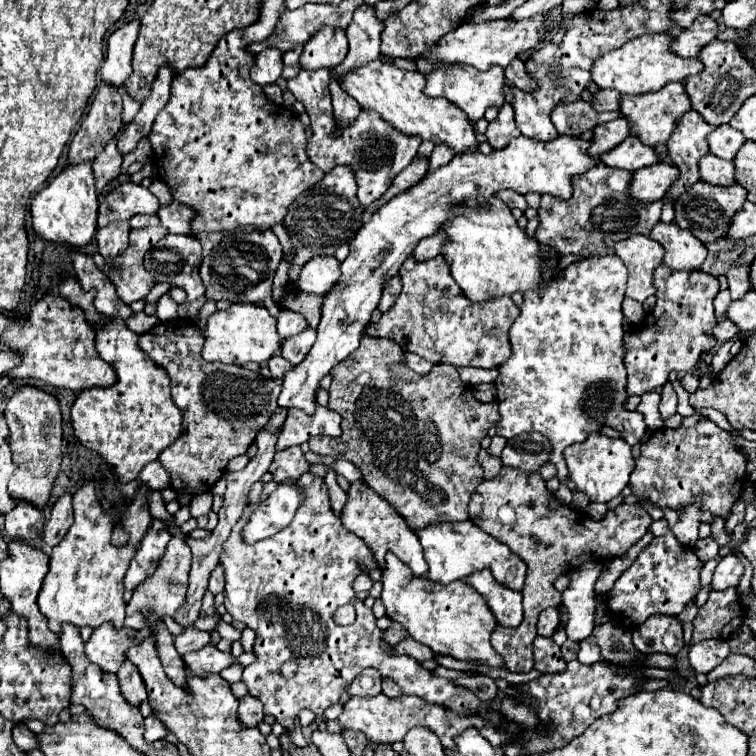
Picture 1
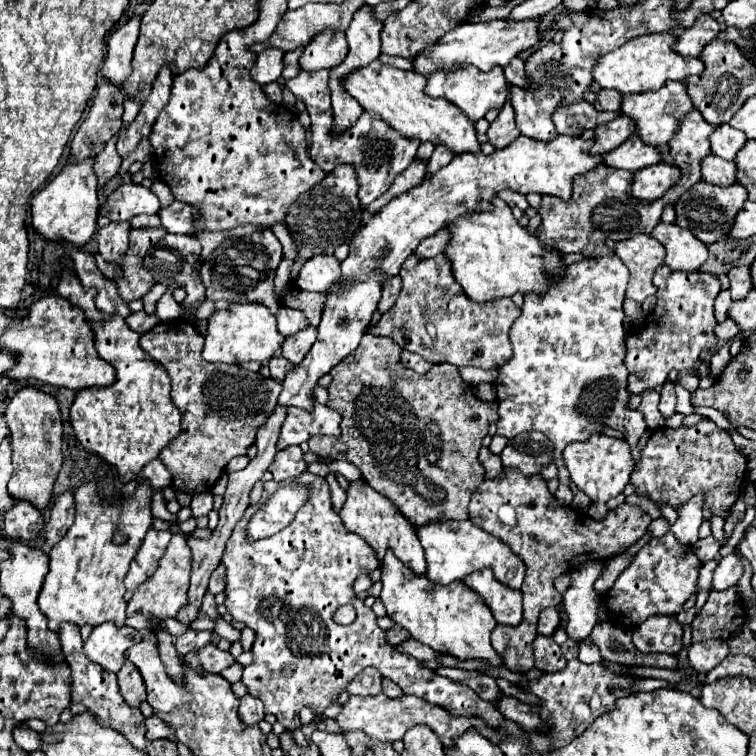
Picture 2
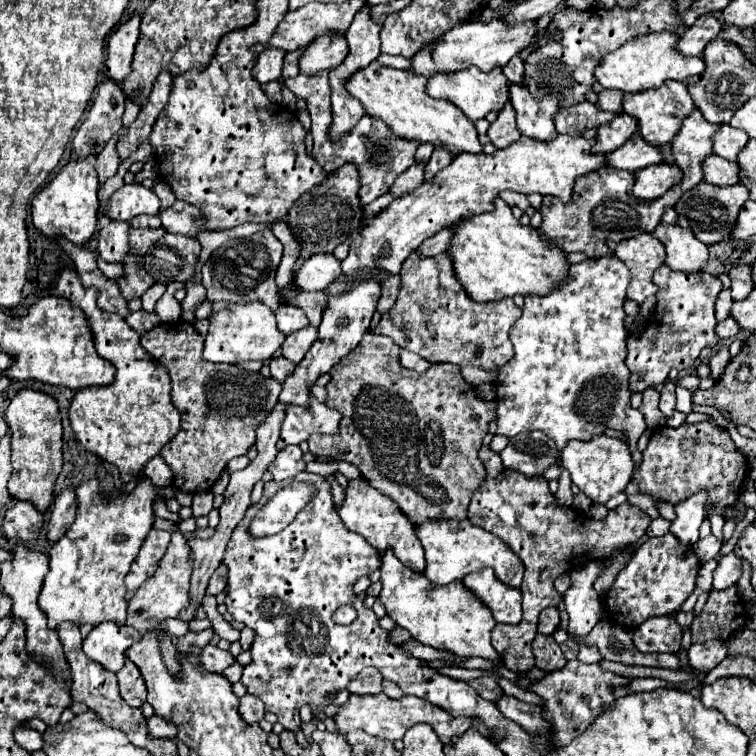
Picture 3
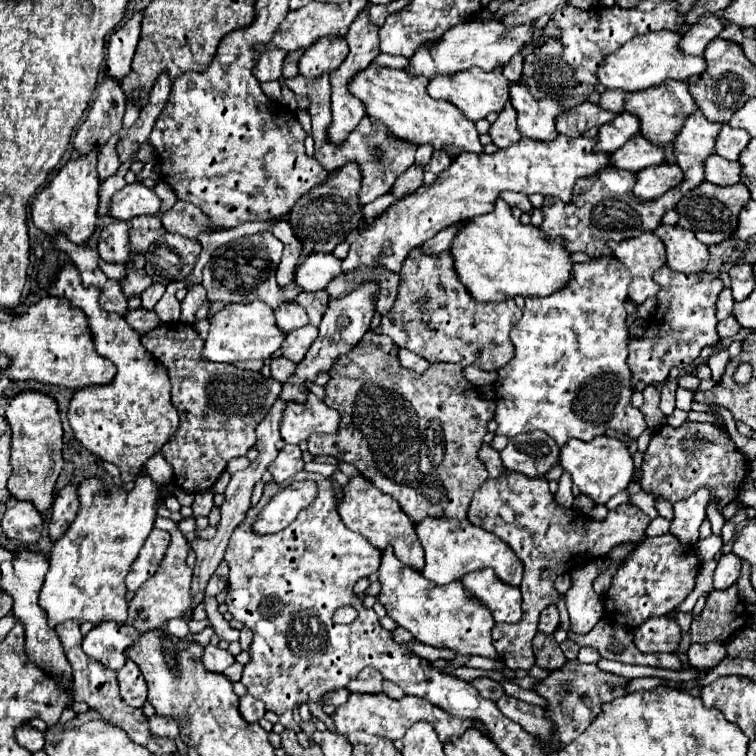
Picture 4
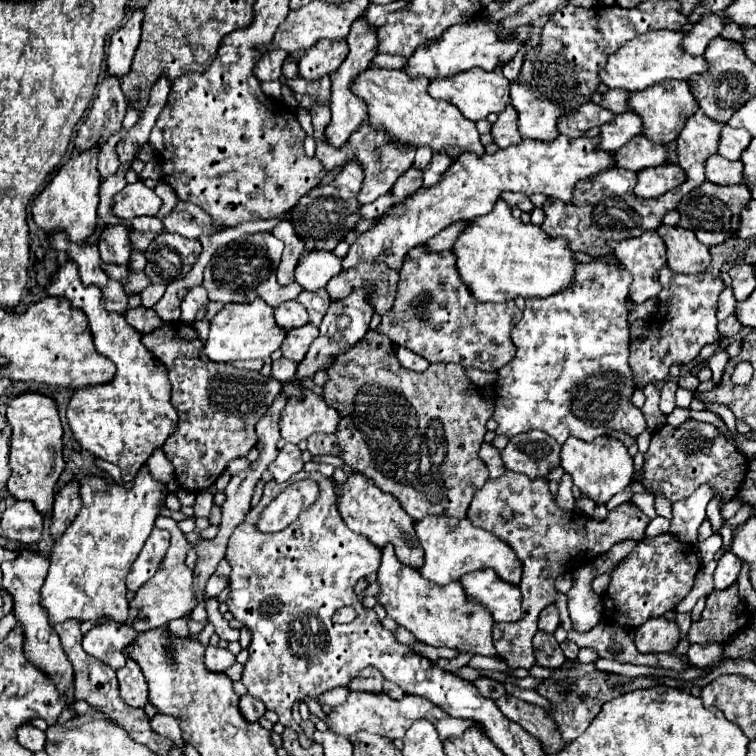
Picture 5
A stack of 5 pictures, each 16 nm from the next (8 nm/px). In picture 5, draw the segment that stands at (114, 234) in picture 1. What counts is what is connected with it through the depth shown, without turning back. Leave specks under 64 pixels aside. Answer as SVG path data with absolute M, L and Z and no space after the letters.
M110 224L102 230L98 240L100 258L108 264L128 264L130 260L130 240L128 240L128 224Z

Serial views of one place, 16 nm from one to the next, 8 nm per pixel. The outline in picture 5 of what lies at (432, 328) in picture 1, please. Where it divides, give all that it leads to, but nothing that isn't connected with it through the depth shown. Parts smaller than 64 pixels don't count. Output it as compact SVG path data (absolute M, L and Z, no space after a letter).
M416 246L408 252L400 268L400 284L398 284L394 306L388 314L382 316L382 322L376 328L376 332L390 336L396 346L404 346L416 352L418 356L426 358L428 362L456 362L460 366L476 366L484 372L496 372L498 368L508 364L516 354L516 348L510 340L510 330L518 324L520 316L522 310L514 302L482 304L476 298L472 298L470 290L464 286L464 282L458 276L456 258L450 250L434 254L434 252L426 252L424 246Z

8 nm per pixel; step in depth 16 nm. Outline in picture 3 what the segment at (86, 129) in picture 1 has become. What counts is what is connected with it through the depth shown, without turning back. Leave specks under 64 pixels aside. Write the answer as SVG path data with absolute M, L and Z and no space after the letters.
M104 80L98 86L86 120L80 124L72 140L74 156L80 160L84 156L98 154L100 148L104 148L104 144L122 128L122 114L124 94L120 86L112 80Z

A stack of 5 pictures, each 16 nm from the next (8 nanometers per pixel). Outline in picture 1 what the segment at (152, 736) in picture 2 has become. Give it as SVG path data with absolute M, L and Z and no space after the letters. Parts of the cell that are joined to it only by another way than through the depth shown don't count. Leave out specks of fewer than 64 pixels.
M152 714L152 716L148 716L148 718L144 718L144 738L146 740L150 740L150 742L154 742L156 740L156 736L168 736L170 732L166 730L166 726Z

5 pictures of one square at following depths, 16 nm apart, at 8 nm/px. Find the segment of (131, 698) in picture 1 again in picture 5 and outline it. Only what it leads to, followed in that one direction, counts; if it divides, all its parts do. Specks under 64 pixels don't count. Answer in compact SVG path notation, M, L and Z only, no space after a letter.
M130 660L124 668L118 670L120 696L126 704L134 708L142 708L148 702L148 684L134 660Z

